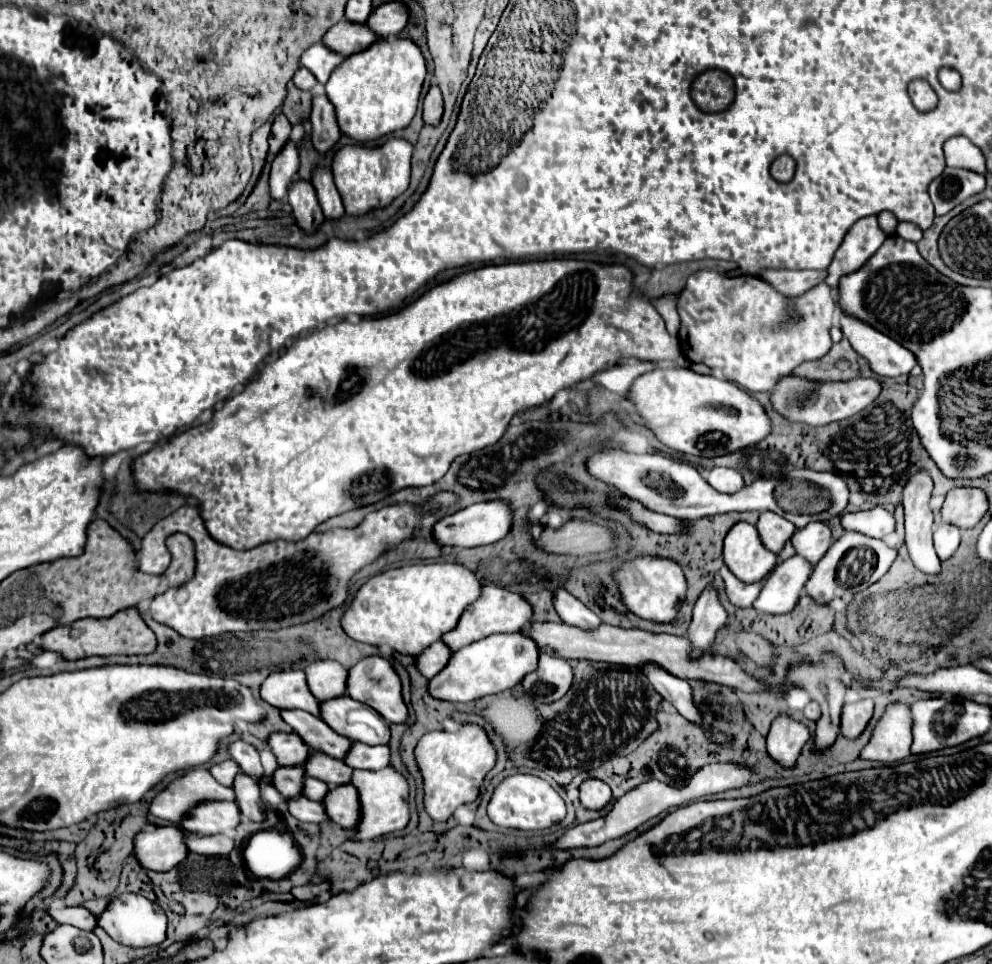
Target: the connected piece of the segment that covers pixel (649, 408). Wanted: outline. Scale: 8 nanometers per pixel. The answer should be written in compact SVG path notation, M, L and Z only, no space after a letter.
M656 368L638 376L630 398L636 412L648 422L662 444L672 450L716 458L762 442L772 432L772 420L764 406L734 382L696 374L690 368Z

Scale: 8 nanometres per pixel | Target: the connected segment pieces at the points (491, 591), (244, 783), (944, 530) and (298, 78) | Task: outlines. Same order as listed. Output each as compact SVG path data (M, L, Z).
M484 584L482 598L478 598L472 606L468 606L468 610L464 610L456 630L450 630L448 634L444 634L442 642L446 642L452 650L460 650L462 646L478 642L480 638L486 638L490 634L522 632L532 622L532 616L534 616L534 610L524 596L504 590L500 586L494 586L494 584Z
M242 772L236 776L234 790L236 790L236 802L242 810L242 816L250 818L254 822L264 822L266 820L266 804L260 798L260 782Z
M942 524L934 532L934 548L940 560L952 558L952 554L960 546L960 530L952 524Z
M298 68L296 74L294 74L294 78L292 78L292 82L300 90L312 90L316 86L316 78L314 78L314 74L308 68Z

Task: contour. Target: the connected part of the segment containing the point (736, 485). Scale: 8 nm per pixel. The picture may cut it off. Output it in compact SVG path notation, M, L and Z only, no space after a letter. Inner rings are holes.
M714 468L708 476L708 482L720 492L736 492L744 488L744 478L734 468Z

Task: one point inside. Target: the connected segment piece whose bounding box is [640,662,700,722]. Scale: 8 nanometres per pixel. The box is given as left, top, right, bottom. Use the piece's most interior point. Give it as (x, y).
(675, 690)

